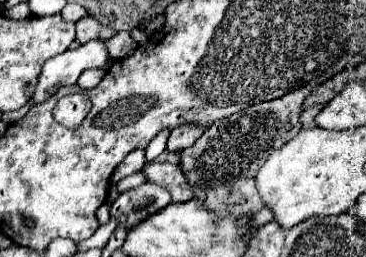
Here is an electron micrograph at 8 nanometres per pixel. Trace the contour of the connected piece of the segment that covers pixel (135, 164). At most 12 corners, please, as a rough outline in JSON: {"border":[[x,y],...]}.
{"border":[[134,149],[114,171],[110,203],[116,201],[116,183],[138,173],[146,163],[146,151]]}

